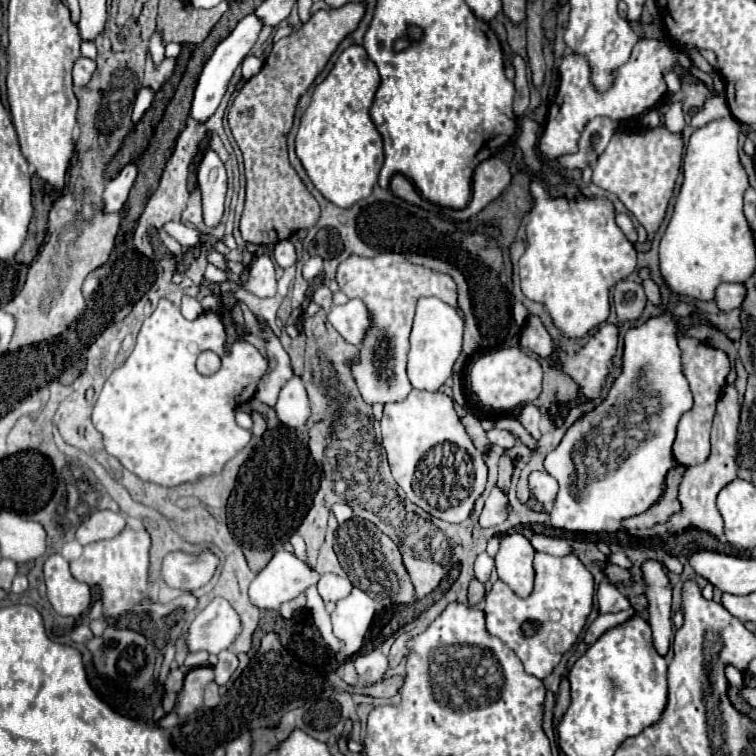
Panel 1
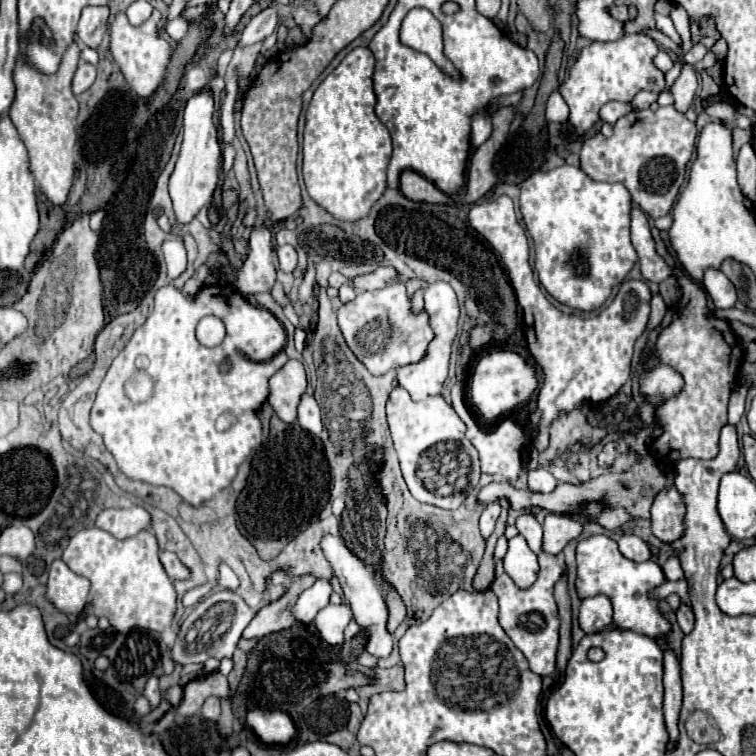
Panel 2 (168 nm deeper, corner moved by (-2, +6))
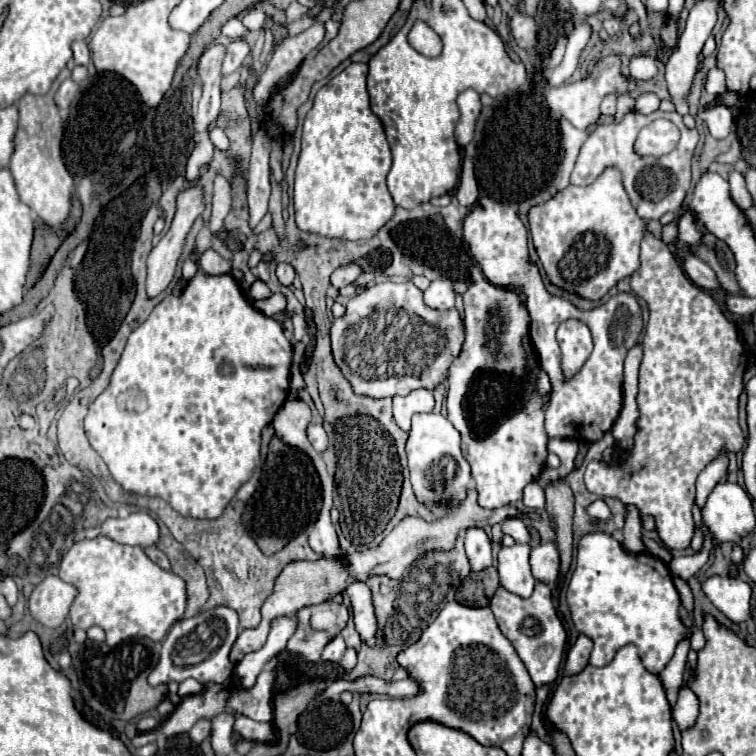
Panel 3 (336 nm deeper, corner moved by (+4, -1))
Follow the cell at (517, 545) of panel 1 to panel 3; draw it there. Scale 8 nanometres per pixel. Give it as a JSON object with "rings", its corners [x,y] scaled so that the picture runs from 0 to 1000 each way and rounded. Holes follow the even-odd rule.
{"rings":[[[680,720],[680,722],[664,722],[659,730],[659,759],[661,759],[661,775],[667,775],[672,783],[698,791],[706,780],[709,765],[704,762],[701,746],[698,746],[701,722],[698,720]]]}

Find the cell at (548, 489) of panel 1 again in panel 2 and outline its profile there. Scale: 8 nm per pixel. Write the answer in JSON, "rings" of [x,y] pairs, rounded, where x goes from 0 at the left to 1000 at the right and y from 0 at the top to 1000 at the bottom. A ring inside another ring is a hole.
{"rings":[[[712,618],[712,620],[698,623],[698,647],[701,647],[701,649],[728,652],[728,649],[733,649],[735,642],[738,642],[738,636],[735,636],[733,628],[730,628],[728,623],[722,623],[720,618]]]}

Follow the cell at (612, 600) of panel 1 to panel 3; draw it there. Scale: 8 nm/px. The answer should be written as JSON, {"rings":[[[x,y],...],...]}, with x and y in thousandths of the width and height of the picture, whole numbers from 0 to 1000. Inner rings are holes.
{"rings":[[[767,839],[765,847],[762,847],[762,852],[751,862],[749,889],[751,892],[765,892],[778,878],[780,862],[783,862],[783,847],[775,839]]]}

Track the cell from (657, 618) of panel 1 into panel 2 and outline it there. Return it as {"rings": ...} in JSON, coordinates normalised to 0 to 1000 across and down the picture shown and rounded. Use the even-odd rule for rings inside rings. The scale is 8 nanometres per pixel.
{"rings":[[[889,861],[878,864],[878,948],[886,970],[886,988],[897,985],[897,948],[902,935],[902,906],[899,906],[899,880]]]}

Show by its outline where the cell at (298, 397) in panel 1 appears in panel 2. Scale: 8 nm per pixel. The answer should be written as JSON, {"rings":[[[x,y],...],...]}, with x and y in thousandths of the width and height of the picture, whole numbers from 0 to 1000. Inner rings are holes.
{"rings":[[[402,522],[394,536],[394,562],[413,575],[423,575],[429,570],[423,538],[421,538],[418,528],[410,522]]]}

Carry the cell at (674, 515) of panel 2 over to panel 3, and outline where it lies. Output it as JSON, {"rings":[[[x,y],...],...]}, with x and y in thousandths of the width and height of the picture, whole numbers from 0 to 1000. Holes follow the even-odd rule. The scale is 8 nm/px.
{"rings":[[[852,307],[847,323],[847,354],[836,362],[833,378],[860,407],[860,426],[849,447],[852,474],[847,481],[844,508],[844,571],[839,577],[836,598],[825,601],[820,614],[804,616],[796,611],[780,611],[775,616],[772,638],[786,653],[812,656],[825,667],[844,669],[847,680],[862,680],[868,688],[868,704],[878,722],[884,728],[907,728],[921,701],[915,669],[923,627],[952,601],[955,593],[976,598],[984,590],[984,571],[976,561],[976,524],[981,519],[981,497],[987,489],[987,463],[976,450],[974,431],[960,423],[950,399],[939,389],[929,389],[910,365],[902,365],[902,354],[884,325],[857,307]]]}

